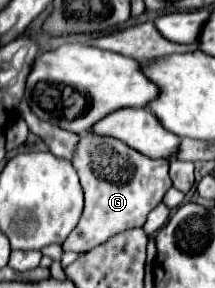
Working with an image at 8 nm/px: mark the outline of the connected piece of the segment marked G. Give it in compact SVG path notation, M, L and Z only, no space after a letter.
M91 129L81 135L71 163L83 187L85 209L77 227L65 239L63 251L85 253L123 231L143 227L147 215L161 203L171 187L167 159L151 159L133 147L127 147L123 141L95 135Z

